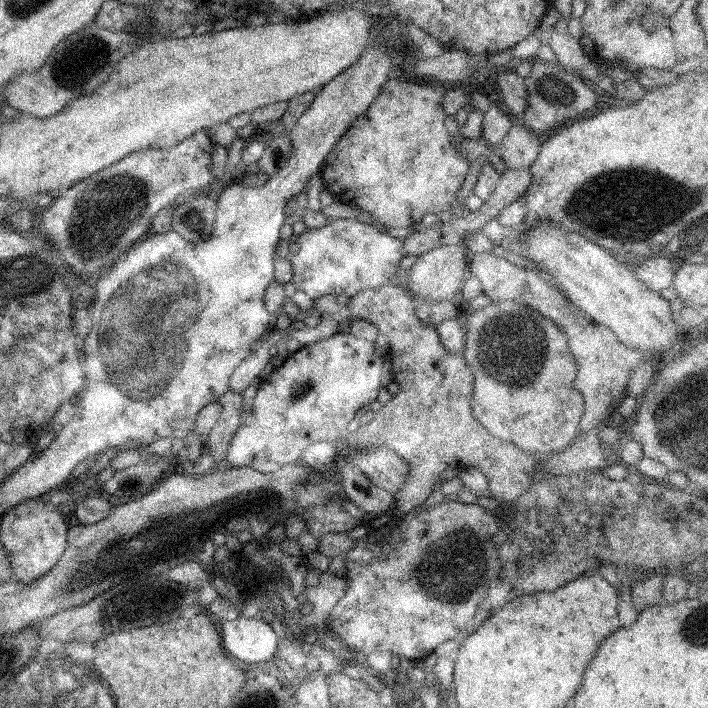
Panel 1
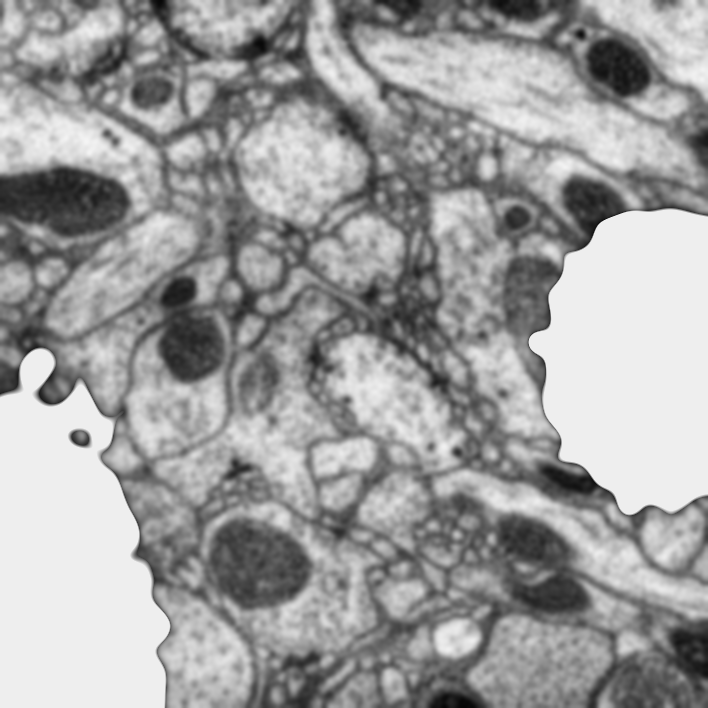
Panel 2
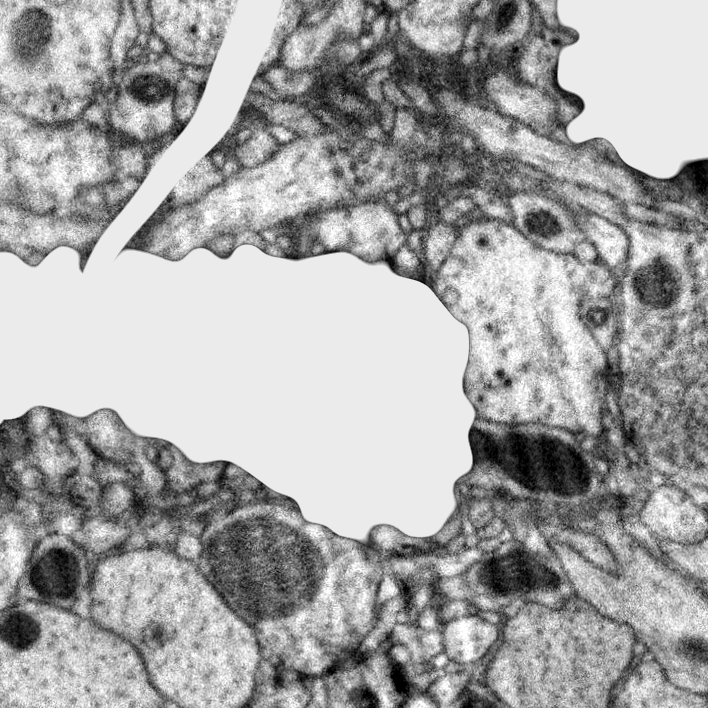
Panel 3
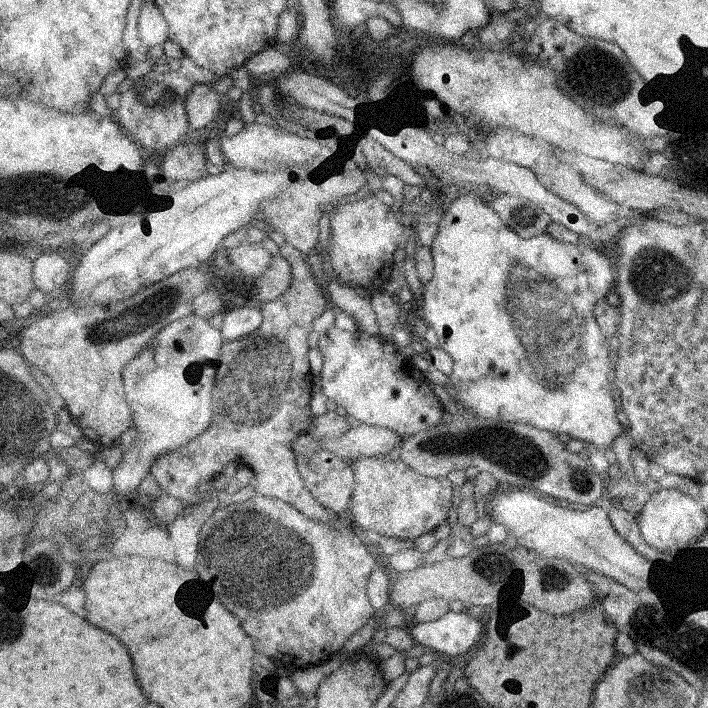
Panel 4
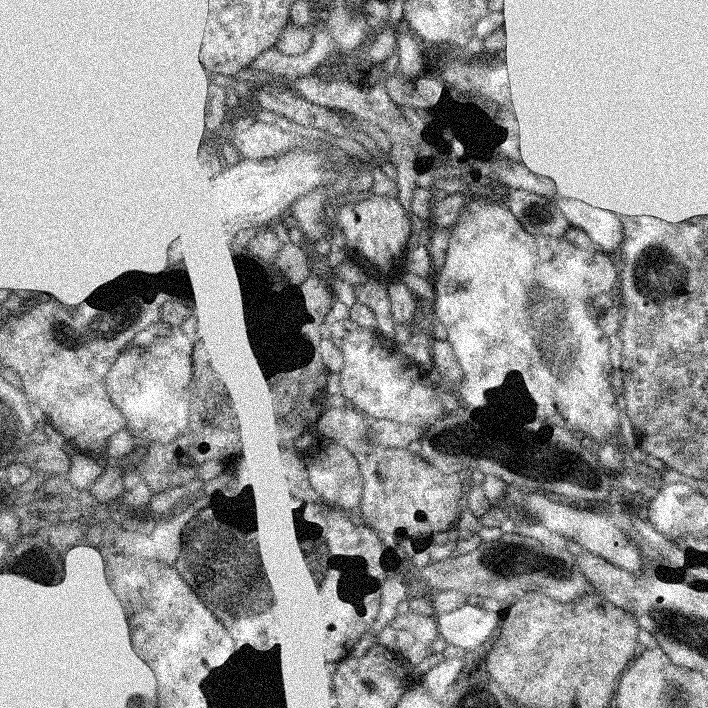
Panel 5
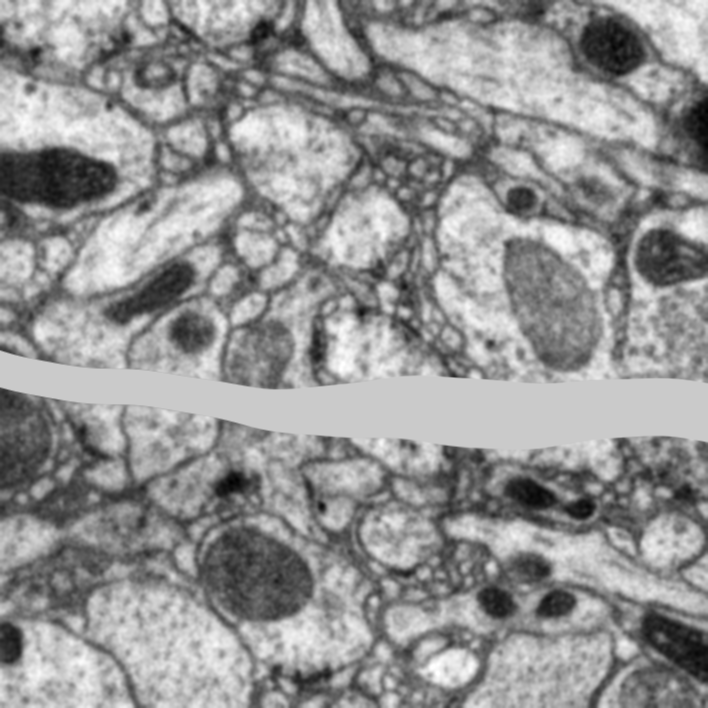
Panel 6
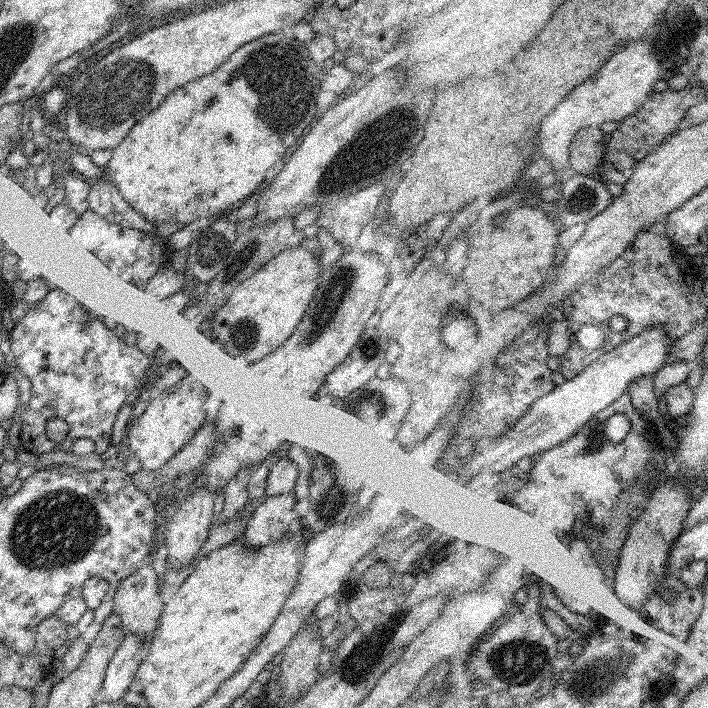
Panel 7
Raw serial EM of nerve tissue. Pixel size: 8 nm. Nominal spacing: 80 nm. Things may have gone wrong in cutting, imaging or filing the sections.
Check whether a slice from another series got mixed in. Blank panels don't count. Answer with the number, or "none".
7

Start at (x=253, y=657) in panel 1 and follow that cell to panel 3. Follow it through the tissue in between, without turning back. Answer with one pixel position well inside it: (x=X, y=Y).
(x=468, y=640)

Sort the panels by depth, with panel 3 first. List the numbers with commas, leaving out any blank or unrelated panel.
3, 5, 4, 6, 2, 1

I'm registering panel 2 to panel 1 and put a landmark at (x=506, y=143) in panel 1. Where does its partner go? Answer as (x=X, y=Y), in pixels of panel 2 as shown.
(x=201, y=143)

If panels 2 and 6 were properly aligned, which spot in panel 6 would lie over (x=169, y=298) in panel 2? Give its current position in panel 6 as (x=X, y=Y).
(x=171, y=281)

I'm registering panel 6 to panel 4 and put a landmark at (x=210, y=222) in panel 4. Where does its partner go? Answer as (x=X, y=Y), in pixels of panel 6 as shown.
(x=212, y=205)

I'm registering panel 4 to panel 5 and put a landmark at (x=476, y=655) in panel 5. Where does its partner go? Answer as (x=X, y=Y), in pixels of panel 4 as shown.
(x=457, y=659)

